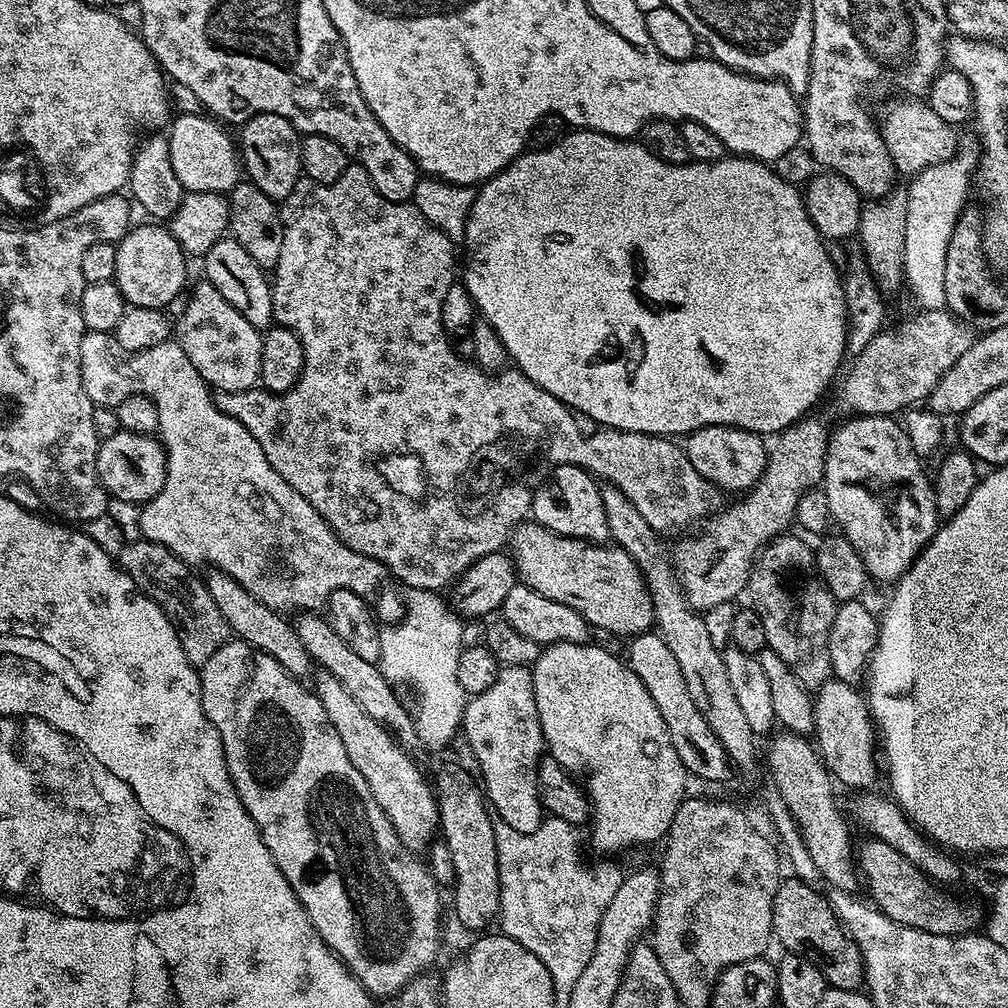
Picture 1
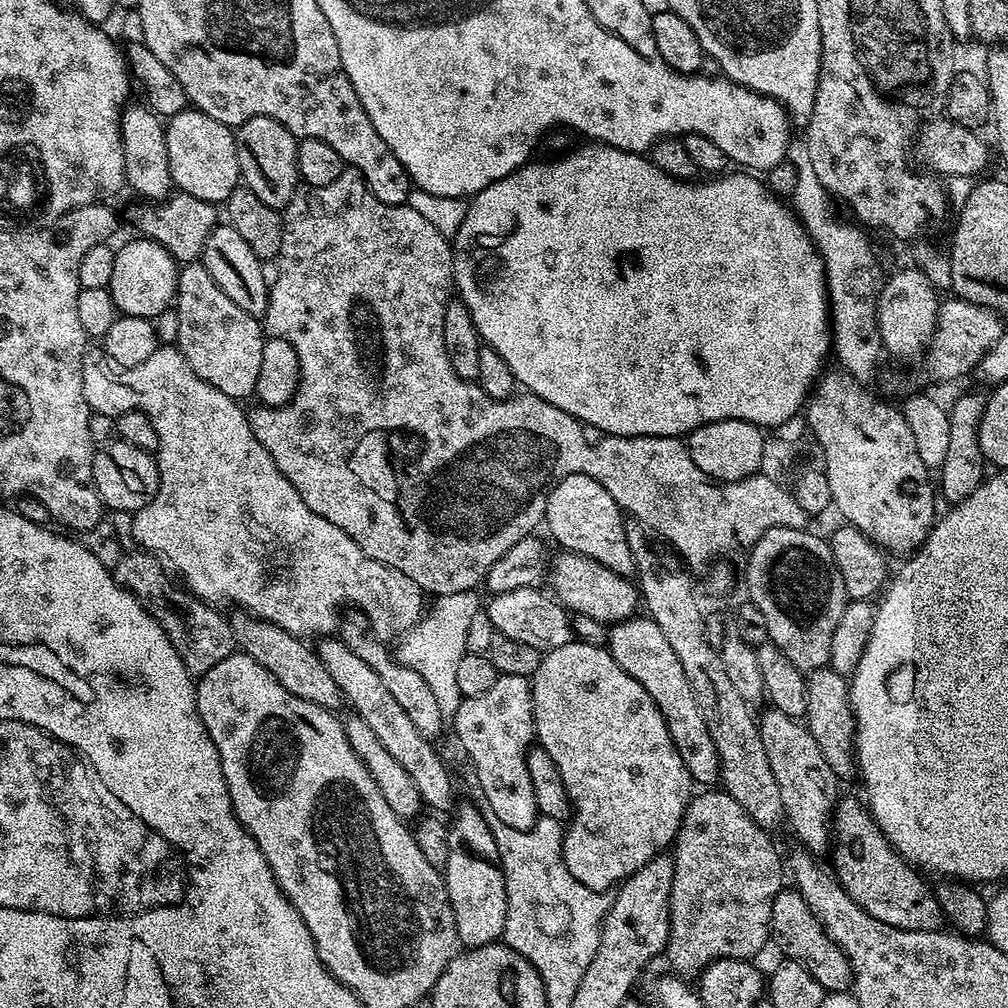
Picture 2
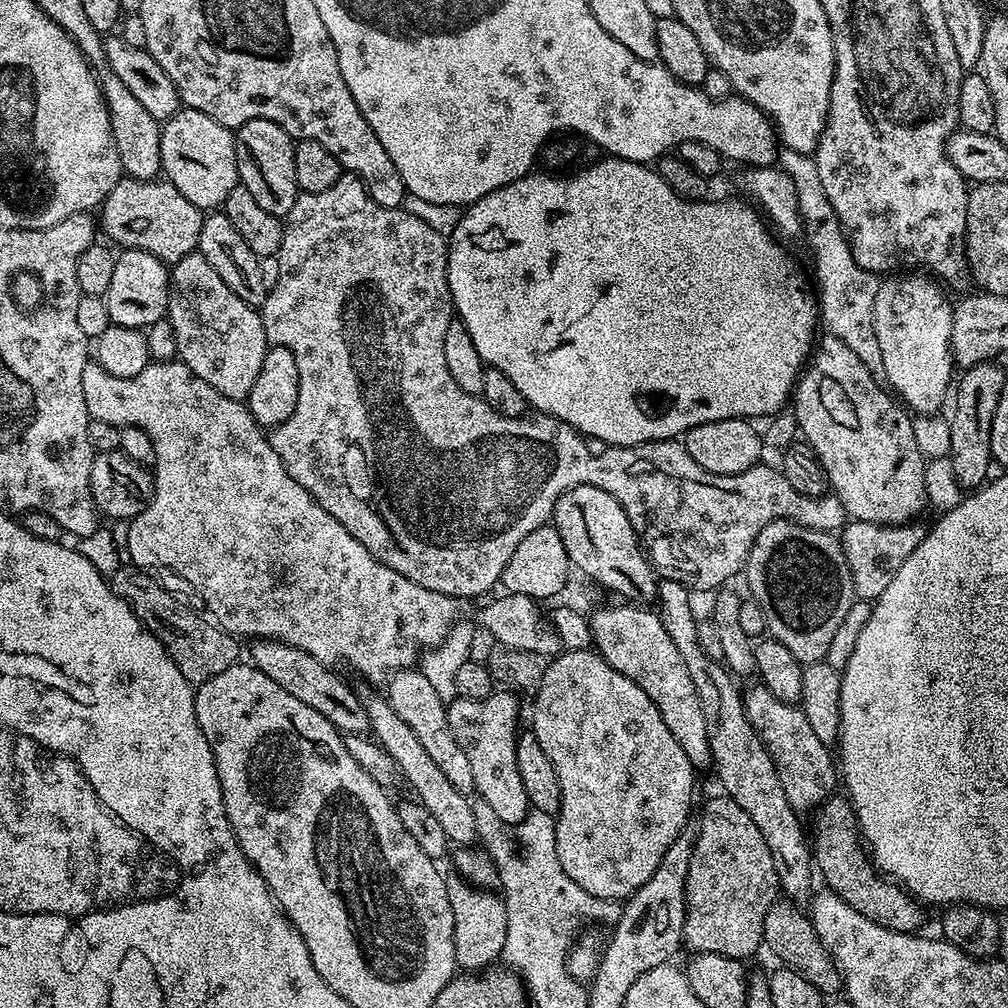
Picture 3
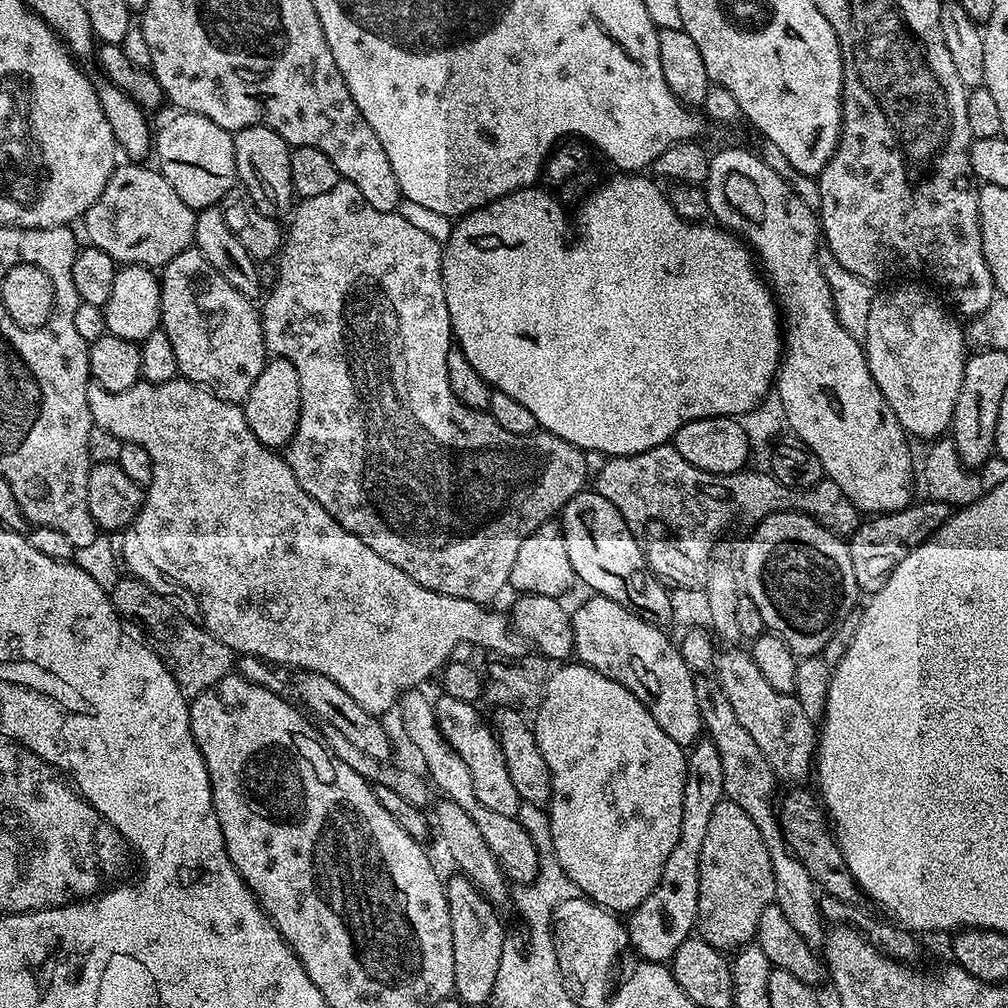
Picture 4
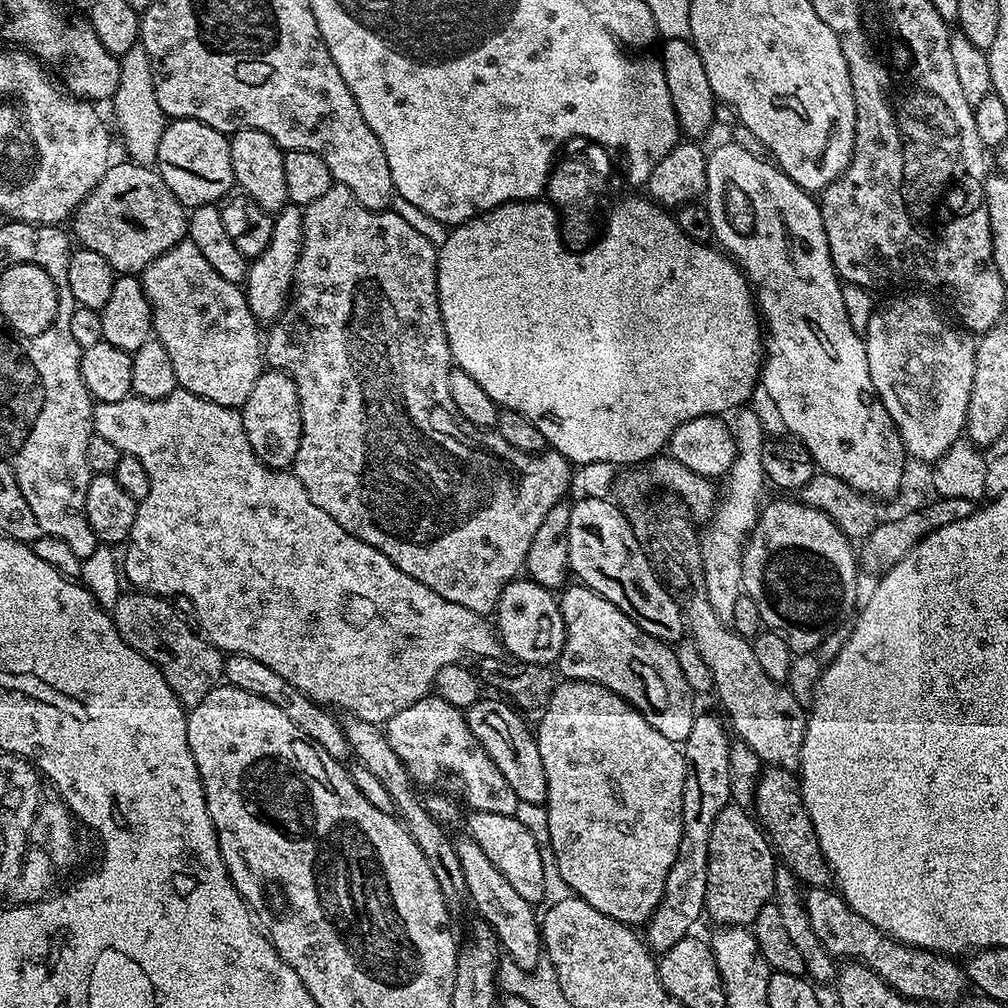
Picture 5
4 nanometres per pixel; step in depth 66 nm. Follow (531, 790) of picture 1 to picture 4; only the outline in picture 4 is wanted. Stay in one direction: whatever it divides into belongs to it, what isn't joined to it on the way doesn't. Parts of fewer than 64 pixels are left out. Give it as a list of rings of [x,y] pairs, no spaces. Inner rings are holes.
[[[443,694],[437,696],[434,700],[436,725],[440,727],[444,741],[469,767],[477,801],[502,815],[519,817],[522,801],[518,790],[514,790],[514,782],[510,782],[510,770],[506,770],[506,758],[502,754],[500,743],[496,741],[496,733],[491,723],[479,712],[476,704],[458,702]]]

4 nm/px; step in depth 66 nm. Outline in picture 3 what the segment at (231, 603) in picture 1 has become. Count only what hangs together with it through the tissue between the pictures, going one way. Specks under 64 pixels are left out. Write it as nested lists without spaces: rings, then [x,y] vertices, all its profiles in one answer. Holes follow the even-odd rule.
[[[253,639],[251,663],[266,678],[271,678],[286,690],[286,694],[294,694],[298,702],[306,702],[306,706],[318,710],[322,718],[329,720],[341,734],[348,732],[365,732],[369,731],[366,710],[362,706],[358,692],[355,692],[342,677],[339,671],[333,670],[329,665],[318,662],[314,654],[306,654],[306,650],[298,650],[289,644],[283,644],[277,640]]]

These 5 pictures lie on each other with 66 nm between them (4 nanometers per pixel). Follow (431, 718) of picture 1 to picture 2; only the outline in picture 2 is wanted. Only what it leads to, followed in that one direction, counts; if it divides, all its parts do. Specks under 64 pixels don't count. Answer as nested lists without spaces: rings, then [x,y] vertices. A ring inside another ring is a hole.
[[[473,590],[435,597],[431,601],[430,611],[421,616],[413,628],[408,629],[399,641],[401,644],[394,649],[395,659],[402,666],[409,667],[425,678],[438,700],[438,707],[444,718],[455,717],[462,699],[455,672],[458,670],[458,662],[462,662],[464,653],[469,651],[468,635],[472,632],[472,623],[475,622],[476,615],[479,612],[481,615],[482,612],[480,594],[479,591]]]

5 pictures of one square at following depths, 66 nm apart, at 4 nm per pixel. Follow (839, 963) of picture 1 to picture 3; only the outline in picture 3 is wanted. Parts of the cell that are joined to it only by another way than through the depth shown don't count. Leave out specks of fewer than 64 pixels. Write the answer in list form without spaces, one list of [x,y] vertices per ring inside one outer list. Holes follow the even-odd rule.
[[[777,899],[776,903],[770,906],[764,923],[764,944],[774,955],[780,959],[779,963],[785,968],[792,968],[806,982],[814,985],[826,998],[832,998],[835,992],[839,993],[844,986],[844,979],[832,961],[831,954],[822,946],[818,934],[814,930],[811,919],[799,912],[795,903],[787,899]]]

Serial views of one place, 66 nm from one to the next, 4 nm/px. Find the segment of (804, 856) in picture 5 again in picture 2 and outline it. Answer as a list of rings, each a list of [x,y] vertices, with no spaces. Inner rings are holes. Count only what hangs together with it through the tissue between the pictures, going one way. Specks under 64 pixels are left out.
[[[841,795],[836,801],[836,807],[830,817],[830,832],[834,837],[834,843],[830,848],[832,856],[831,867],[841,886],[854,898],[854,902],[866,914],[878,918],[878,922],[886,922],[886,926],[894,926],[898,930],[914,930],[915,932],[939,932],[945,927],[944,912],[940,909],[940,903],[936,897],[933,885],[923,880],[925,877],[913,865],[909,864],[876,825],[871,811],[863,803],[860,804],[852,796]]]

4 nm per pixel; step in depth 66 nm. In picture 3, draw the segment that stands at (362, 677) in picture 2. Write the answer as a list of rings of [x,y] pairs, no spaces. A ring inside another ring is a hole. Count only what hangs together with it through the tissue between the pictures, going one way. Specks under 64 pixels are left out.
[[[363,693],[360,696],[362,706],[366,710],[368,727],[371,735],[376,735],[378,743],[384,747],[386,755],[398,766],[409,786],[414,790],[413,795],[417,798],[426,810],[437,819],[442,825],[449,843],[459,847],[473,845],[477,839],[477,822],[468,802],[468,796],[456,790],[446,775],[435,764],[430,755],[426,752],[420,740],[414,734],[414,730],[405,722],[400,720],[398,714],[394,712],[393,706],[388,701],[387,696],[374,693]]]

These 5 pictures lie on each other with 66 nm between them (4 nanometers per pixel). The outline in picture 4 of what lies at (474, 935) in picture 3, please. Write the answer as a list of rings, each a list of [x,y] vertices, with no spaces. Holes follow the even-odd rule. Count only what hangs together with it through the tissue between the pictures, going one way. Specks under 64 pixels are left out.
[[[456,874],[456,877],[446,884],[448,893],[448,905],[450,906],[450,934],[452,935],[454,947],[454,976],[455,986],[453,991],[457,999],[465,1006],[480,1006],[487,999],[490,1000],[494,982],[497,980],[498,970],[501,966],[502,950],[506,943],[504,937],[504,924],[500,921],[501,914],[486,899],[464,875]]]

